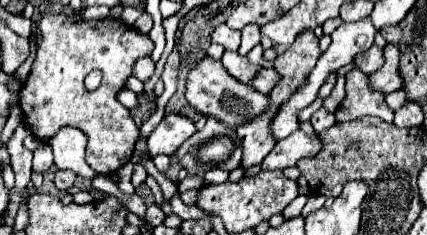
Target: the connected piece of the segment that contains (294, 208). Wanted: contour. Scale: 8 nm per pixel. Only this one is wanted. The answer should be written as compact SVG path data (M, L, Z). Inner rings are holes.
M300 195L300 197L296 197L286 209L284 209L284 217L286 219L292 219L292 217L296 217L296 215L300 215L300 211L302 211L302 207L306 205L306 201L308 201L308 197L306 195Z

